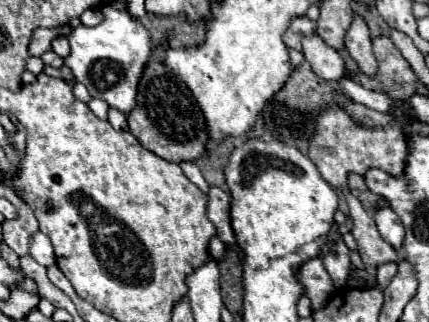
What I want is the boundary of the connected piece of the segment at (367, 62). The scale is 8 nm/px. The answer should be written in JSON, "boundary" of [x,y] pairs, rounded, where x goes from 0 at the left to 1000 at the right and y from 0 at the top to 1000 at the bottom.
{"boundary":[[[825,50],[821,81],[807,106],[807,155],[821,174],[821,186],[834,199],[834,217],[853,236],[876,230],[876,180],[867,168],[867,124],[858,106],[858,81],[839,50]]]}

